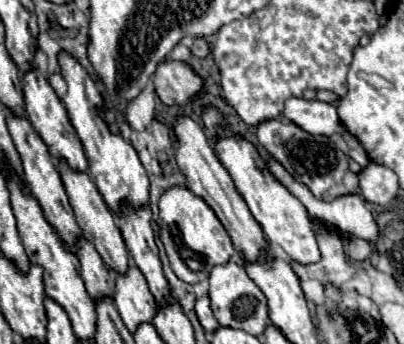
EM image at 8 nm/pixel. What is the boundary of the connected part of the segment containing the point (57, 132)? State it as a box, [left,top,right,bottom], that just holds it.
[25,68,89,172]

